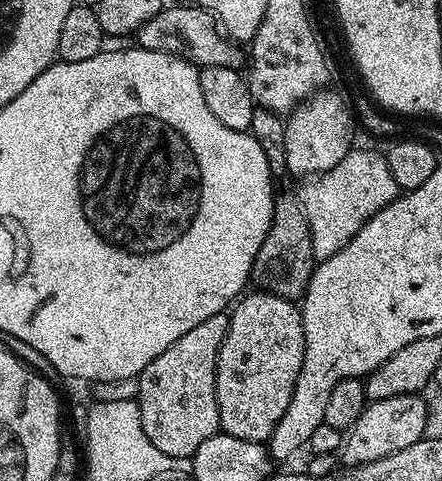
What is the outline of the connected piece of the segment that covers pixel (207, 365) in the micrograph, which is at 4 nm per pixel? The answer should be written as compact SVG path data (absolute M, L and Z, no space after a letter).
M228 312L216 313L211 315L211 319L203 319L203 323L199 323L199 327L191 327L183 339L175 339L175 343L171 343L171 347L167 347L159 359L151 359L151 363L147 363L137 378L139 391L135 400L143 419L143 431L147 431L147 439L151 439L151 443L155 443L155 447L159 447L159 451L164 451L166 455L192 458L201 444L214 437L221 428L217 402L217 360L228 326Z

